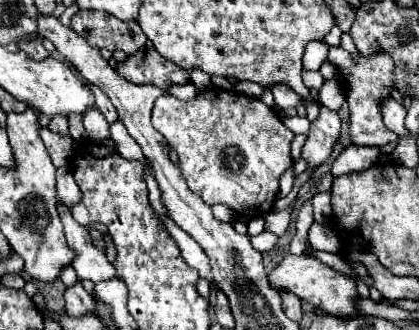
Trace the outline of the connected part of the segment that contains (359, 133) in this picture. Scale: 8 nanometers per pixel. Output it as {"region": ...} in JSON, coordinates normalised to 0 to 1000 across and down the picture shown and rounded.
{"region":[[[790,142],[785,148],[785,179],[804,197],[809,215],[828,209],[838,221],[838,239],[823,252],[823,282],[828,282],[833,342],[838,342],[838,433],[914,445],[933,427],[947,427],[952,415],[914,379],[914,361],[905,348],[905,306],[914,294],[924,294],[928,270],[938,264],[933,258],[933,173],[905,161],[905,173],[885,173],[885,179],[862,173],[862,185],[847,191],[823,148]]]}

